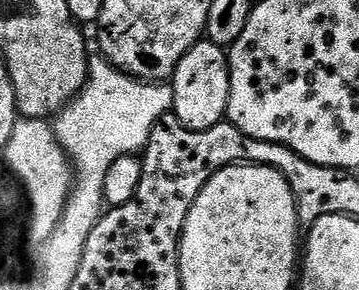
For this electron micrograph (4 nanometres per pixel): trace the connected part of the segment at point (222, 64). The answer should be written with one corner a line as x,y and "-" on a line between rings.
200,40
196,46
189,48
189,52
185,52
181,64
177,64
170,87
173,92
173,113
181,125
190,130
213,128
227,116
231,87
228,51
212,42

